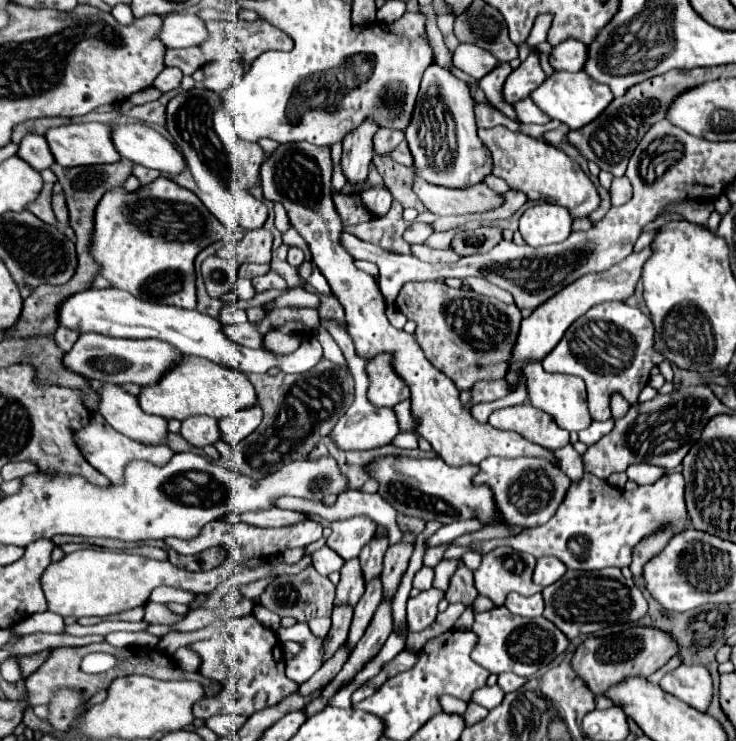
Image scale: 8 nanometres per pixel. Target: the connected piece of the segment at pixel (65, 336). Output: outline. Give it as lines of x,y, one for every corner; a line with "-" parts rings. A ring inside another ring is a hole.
57,328
57,332
53,334
53,338
55,338
55,344
63,350
63,352
69,352
71,350
71,346
75,344
75,340
79,338
79,334
75,332
75,330
69,330
69,328

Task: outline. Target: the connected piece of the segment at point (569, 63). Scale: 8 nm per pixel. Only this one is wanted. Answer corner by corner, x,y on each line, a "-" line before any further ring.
565,40
553,48
549,62
557,70
579,72
583,70
583,64
587,62
587,48
589,46
579,40

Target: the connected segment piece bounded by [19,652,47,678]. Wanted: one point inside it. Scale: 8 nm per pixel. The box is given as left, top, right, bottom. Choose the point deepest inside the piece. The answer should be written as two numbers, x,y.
29,664

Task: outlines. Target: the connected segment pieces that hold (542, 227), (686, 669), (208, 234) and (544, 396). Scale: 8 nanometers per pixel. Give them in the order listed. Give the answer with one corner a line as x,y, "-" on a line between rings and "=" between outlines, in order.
541,202
529,206
523,212
519,218
519,232
529,246
537,248
567,240
571,234
571,222
573,220
567,208
551,202
=
681,664
679,668
665,674
659,686
699,712
707,712
713,698
713,680
705,666
=
159,176
157,180
141,186
135,192
119,188
107,192
101,198
95,210
89,254
99,264
99,276
109,280
111,286
123,288
139,300
193,310
197,306
195,268
193,268
195,256
209,244
221,240
225,232
227,232
225,226
203,206
203,202
191,190
175,184
165,176
=
533,362
533,364
525,364
517,370
517,384
515,386
521,386
521,384
527,390
529,404
533,404
535,408
539,408
539,410
547,412
549,416
553,416
555,422
561,428
565,428
569,432
579,432
579,430
583,430
591,424
583,380
579,380
577,376
563,376
563,374
547,372
541,366
541,362
537,362
537,364

